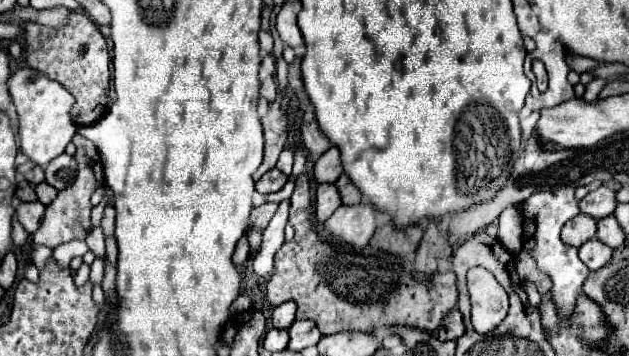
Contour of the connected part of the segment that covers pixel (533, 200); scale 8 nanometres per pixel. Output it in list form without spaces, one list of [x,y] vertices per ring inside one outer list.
[[[561,187],[555,193],[535,193],[523,203],[523,247],[533,253],[537,259],[537,265],[543,273],[551,275],[553,281],[553,301],[559,305],[559,315],[569,317],[575,307],[575,299],[581,293],[583,281],[589,275],[587,265],[577,257],[577,249],[569,247],[561,241],[559,233],[561,227],[579,215],[579,201],[575,199],[575,189],[573,187]]]

